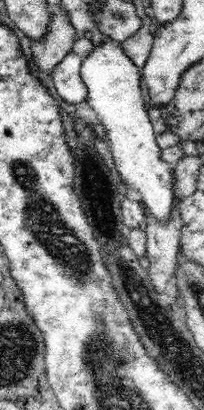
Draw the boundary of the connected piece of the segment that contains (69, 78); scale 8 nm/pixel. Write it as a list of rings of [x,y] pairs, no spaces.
[[[68,52],[51,73],[60,97],[65,102],[74,103],[74,105],[87,101],[87,88],[80,76],[81,61],[82,58],[77,53]]]

